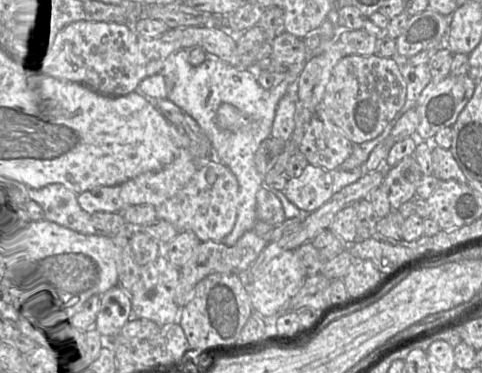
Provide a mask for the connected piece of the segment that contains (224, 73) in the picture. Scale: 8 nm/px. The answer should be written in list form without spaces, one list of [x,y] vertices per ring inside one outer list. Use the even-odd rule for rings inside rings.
[[[182,49],[165,60],[160,74],[144,79],[138,91],[146,98],[167,98],[193,117],[211,142],[212,159],[226,165],[241,185],[250,185],[260,183],[260,176],[256,174],[255,154],[260,144],[271,136],[278,104],[303,69],[304,64],[288,66],[284,81],[266,89],[258,82],[255,69],[234,67],[215,55],[207,55],[200,66],[194,67],[189,62],[188,49]],[[225,103],[234,105],[246,116],[245,125],[226,129],[217,123],[218,110]]]

